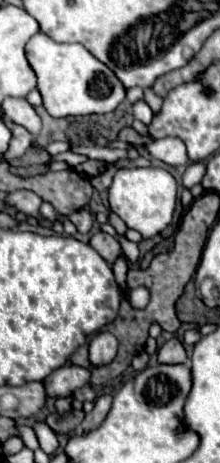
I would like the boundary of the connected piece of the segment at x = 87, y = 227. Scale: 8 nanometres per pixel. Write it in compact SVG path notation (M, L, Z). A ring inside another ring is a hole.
M82 207L82 209L78 209L76 213L70 215L70 221L76 225L76 229L78 229L80 233L88 233L88 231L92 231L94 215L92 215L86 207Z

